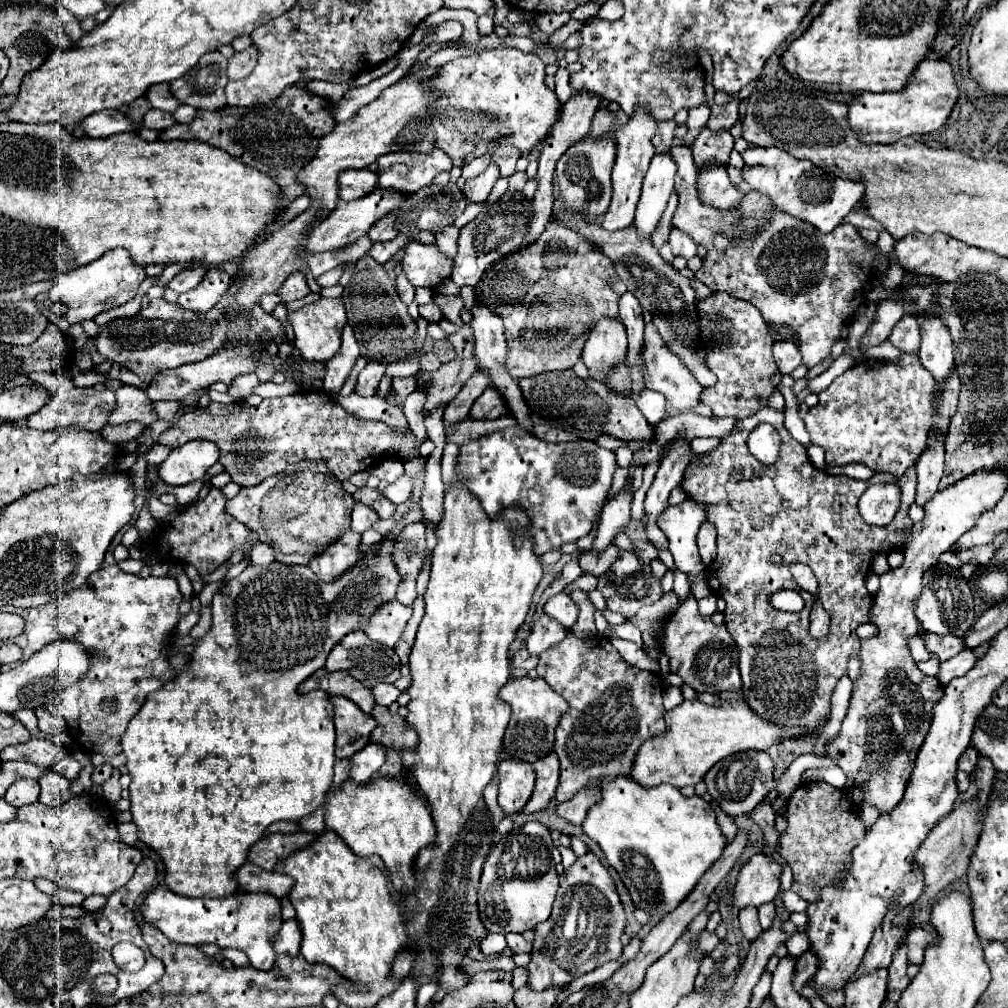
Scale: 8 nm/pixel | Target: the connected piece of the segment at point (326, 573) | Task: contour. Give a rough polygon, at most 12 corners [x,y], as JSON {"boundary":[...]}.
{"boundary":[[346,530],[310,562],[322,582],[332,582],[356,562],[358,532]]}

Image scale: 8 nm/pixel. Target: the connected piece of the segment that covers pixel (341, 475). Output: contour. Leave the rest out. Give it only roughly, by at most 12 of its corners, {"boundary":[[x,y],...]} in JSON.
{"boundary":[[326,394],[190,408],[160,436],[220,448],[256,486],[302,460],[338,480],[394,450],[410,428],[352,418]]}

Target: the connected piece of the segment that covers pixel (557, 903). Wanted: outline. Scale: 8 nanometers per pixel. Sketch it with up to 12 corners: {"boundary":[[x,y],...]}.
{"boundary":[[592,852],[560,876],[528,984],[566,986],[622,954],[626,914]]}

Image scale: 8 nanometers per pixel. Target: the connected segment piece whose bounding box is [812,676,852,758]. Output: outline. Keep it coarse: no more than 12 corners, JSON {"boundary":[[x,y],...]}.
{"boundary":[[844,676],[832,694],[832,714],[818,734],[812,754],[826,758],[828,742],[840,732],[852,680]]}

